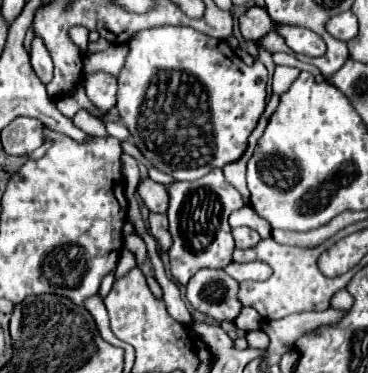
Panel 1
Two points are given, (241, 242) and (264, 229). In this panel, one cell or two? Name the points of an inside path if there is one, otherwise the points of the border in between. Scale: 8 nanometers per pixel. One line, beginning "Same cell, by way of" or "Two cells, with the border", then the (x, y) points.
Two cells, with the border (231, 229), (239, 227), (248, 227), (252, 230), (255, 230), (261, 236), (261, 239)

